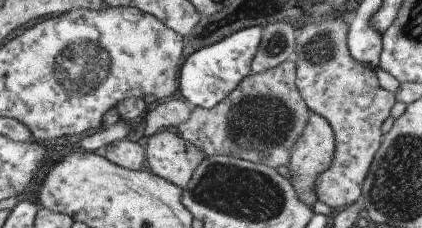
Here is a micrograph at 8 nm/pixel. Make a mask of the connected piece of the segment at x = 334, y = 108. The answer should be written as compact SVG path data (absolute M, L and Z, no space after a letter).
M327 16L325 19L321 18L319 22L307 23L303 28L295 31L296 46L293 59L296 73L295 87L309 113L321 116L329 124L335 142L329 166L321 174L317 174L315 184L313 184L315 198L331 208L333 212L345 206L351 206L351 203L355 203L360 195L365 174L371 166L384 134L381 129L382 123L390 116L389 112L396 102L394 94L380 84L378 76L375 75L375 68L363 65L351 58L346 44L348 23L341 16Z

